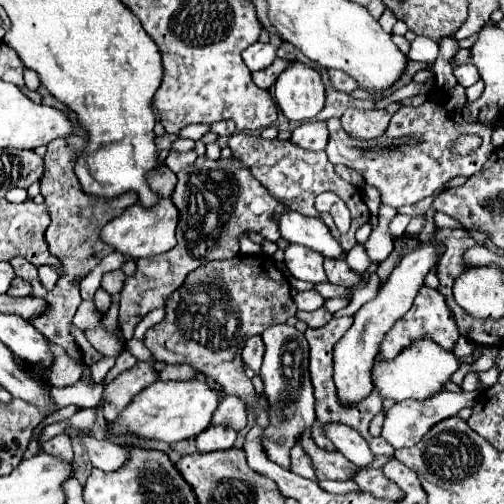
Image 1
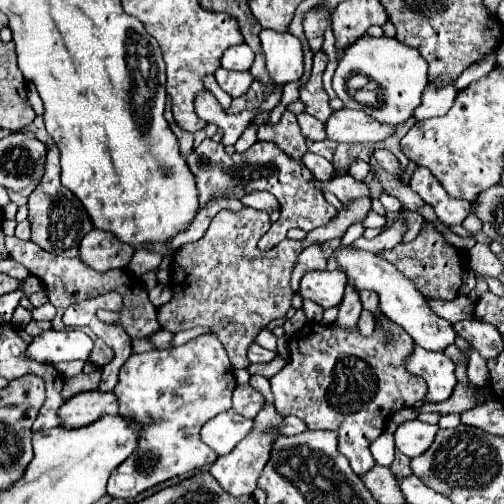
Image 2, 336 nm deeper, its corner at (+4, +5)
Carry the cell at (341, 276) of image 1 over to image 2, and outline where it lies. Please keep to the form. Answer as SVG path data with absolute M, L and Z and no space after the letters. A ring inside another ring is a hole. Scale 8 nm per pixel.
M346 285L344 301L340 301L340 313L338 313L336 323L342 327L348 327L348 329L354 329L358 323L360 311L362 311L362 305L360 305L358 289L354 289L352 285Z

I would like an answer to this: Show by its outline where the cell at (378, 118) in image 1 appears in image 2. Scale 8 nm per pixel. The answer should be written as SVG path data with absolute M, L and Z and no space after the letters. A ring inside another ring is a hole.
M376 149L374 157L376 157L376 161L378 161L378 165L382 169L392 173L394 177L400 177L400 163L398 163L398 159L392 153L388 153L386 149Z

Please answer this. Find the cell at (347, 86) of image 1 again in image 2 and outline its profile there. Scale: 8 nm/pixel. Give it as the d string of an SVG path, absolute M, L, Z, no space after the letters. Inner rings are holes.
M318 51L314 55L314 67L312 67L312 75L310 75L310 81L308 85L300 91L300 99L306 103L306 113L316 117L318 121L326 121L332 113L330 105L328 105L328 93L324 91L322 87L322 73L324 73L324 67L328 63L328 57Z

